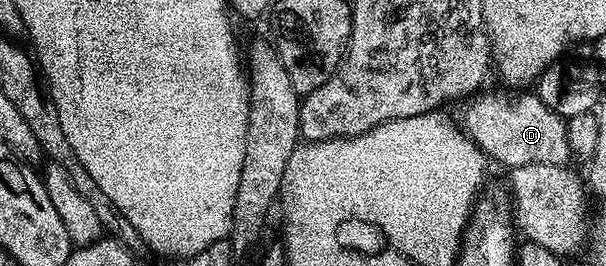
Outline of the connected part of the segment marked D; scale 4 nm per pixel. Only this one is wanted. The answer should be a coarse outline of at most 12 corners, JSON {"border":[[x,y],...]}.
{"border":[[476,94],[461,126],[507,169],[572,162],[538,94]]}

